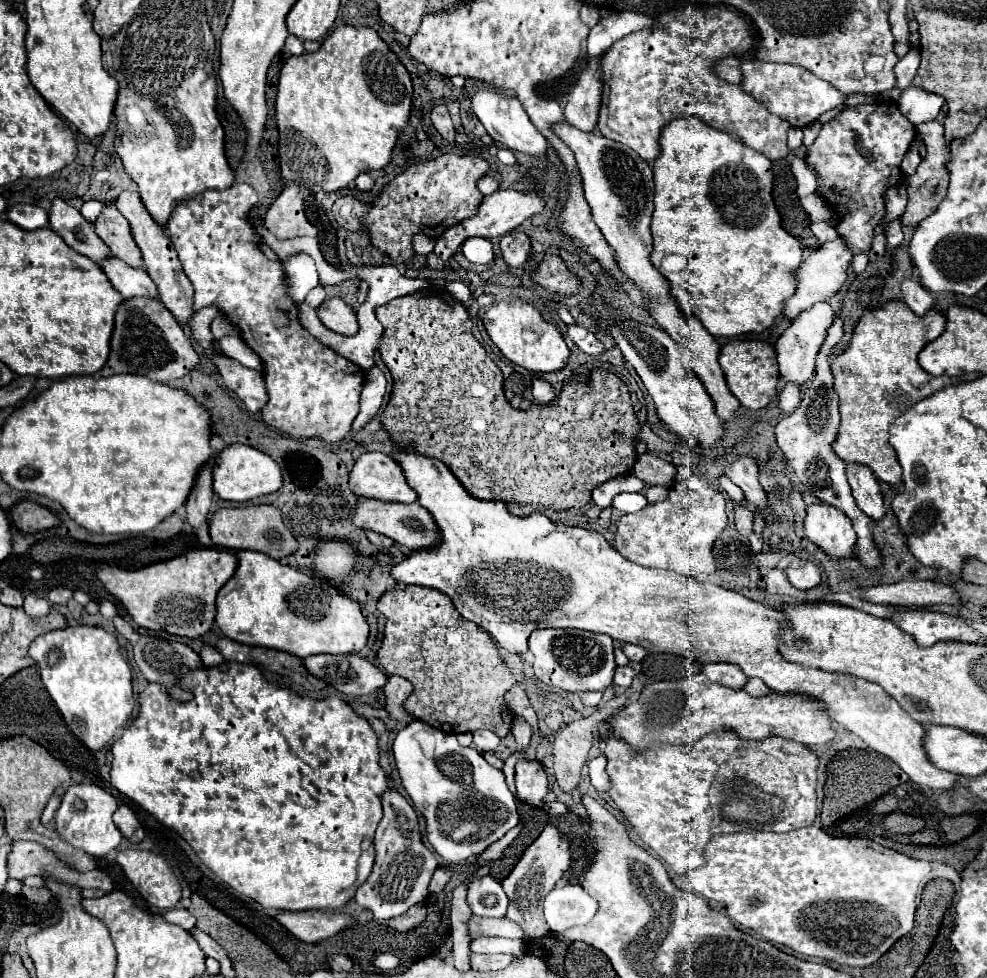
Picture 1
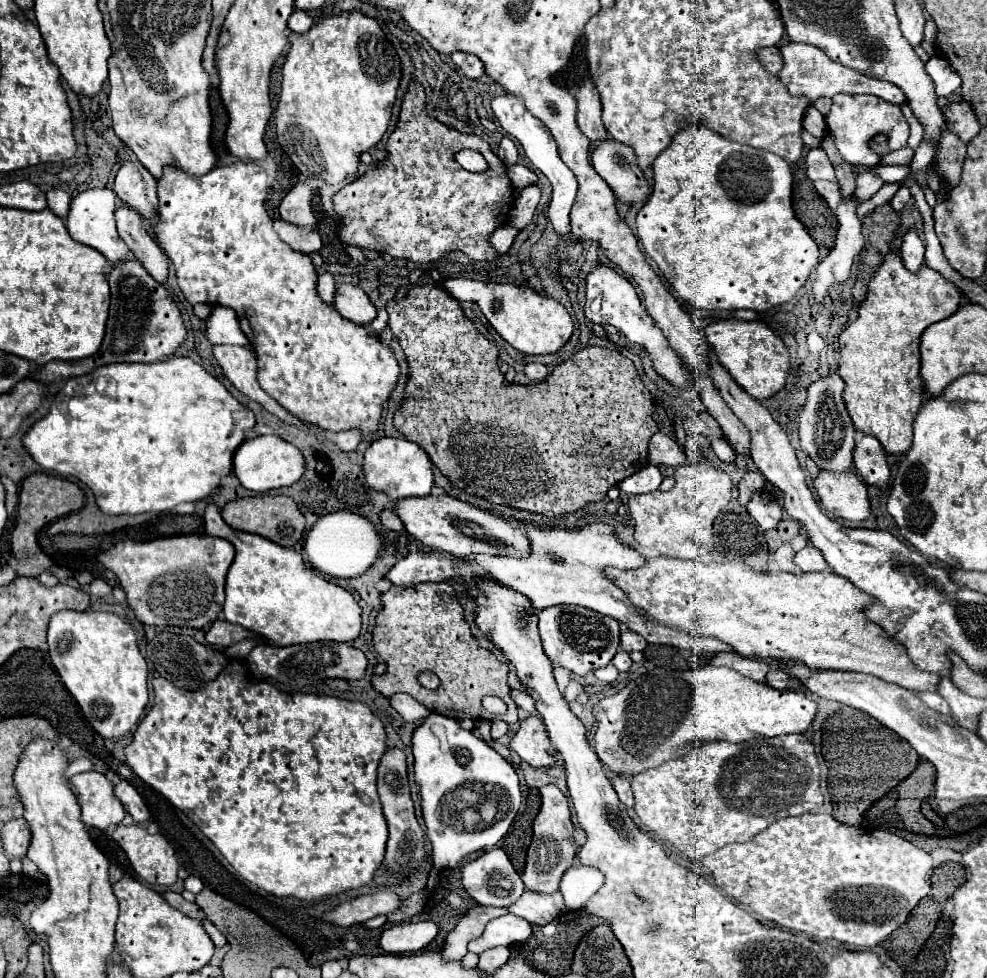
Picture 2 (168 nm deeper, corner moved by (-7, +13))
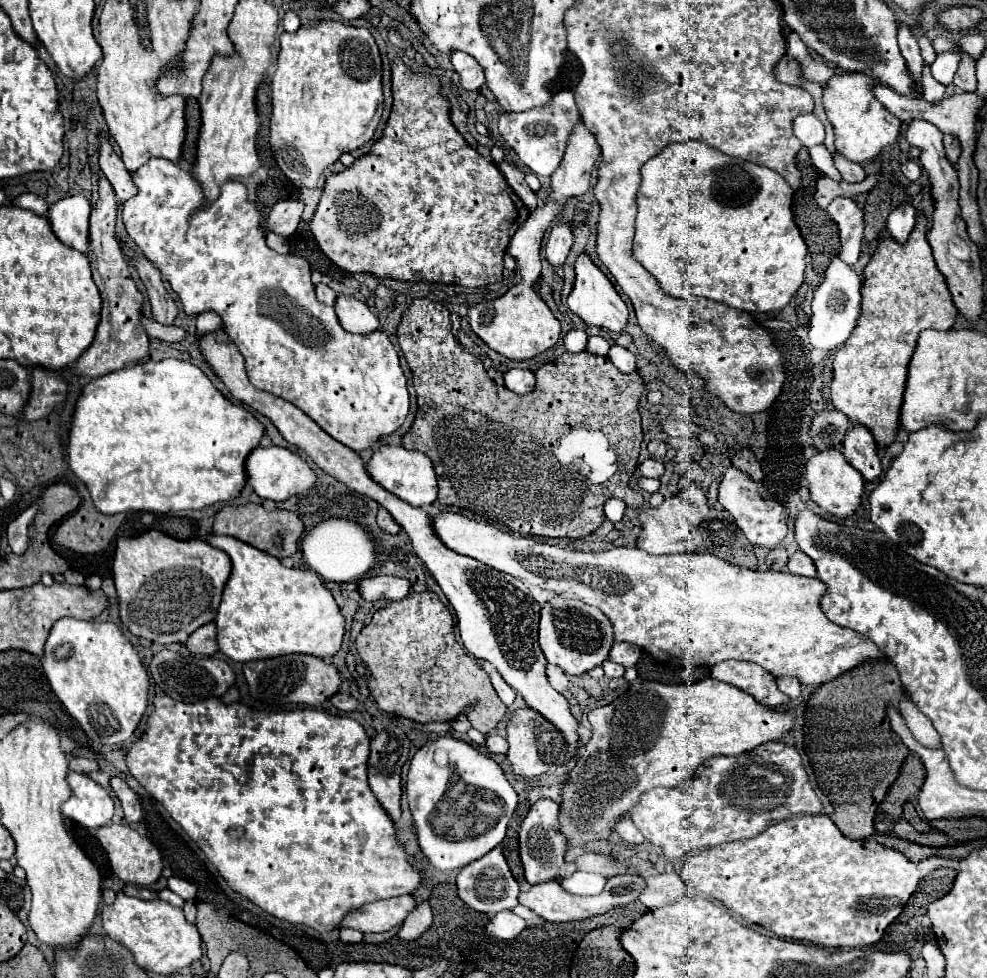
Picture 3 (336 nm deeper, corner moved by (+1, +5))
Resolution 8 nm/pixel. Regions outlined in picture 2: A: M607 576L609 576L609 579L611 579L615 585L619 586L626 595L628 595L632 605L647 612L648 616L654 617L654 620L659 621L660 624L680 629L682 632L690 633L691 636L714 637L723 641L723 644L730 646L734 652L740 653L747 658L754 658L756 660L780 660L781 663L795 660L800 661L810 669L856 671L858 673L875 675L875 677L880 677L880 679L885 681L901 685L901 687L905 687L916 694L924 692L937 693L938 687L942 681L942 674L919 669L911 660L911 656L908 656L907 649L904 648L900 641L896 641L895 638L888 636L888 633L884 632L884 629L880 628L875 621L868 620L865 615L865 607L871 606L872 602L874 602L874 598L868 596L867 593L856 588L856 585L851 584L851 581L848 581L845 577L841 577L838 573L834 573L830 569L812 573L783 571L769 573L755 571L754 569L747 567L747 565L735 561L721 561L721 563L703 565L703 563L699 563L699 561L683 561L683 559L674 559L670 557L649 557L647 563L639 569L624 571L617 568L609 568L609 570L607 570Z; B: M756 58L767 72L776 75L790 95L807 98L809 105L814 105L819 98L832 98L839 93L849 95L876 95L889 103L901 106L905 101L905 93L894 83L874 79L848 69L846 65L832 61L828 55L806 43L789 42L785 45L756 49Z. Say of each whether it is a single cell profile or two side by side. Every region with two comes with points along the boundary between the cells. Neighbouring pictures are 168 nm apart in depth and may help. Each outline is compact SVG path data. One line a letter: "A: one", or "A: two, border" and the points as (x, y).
A: one
B: two, border (778, 48), (782, 66), (776, 74)

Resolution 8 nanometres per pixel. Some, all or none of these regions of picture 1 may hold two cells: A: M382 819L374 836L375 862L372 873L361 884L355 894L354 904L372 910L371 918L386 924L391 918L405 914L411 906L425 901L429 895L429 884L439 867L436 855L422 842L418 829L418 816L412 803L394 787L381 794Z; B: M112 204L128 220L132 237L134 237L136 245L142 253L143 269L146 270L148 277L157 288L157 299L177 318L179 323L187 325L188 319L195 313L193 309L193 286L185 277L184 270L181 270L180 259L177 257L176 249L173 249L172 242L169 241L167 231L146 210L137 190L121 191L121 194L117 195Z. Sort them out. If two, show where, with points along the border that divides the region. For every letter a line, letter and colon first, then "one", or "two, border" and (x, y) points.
A: one
B: one

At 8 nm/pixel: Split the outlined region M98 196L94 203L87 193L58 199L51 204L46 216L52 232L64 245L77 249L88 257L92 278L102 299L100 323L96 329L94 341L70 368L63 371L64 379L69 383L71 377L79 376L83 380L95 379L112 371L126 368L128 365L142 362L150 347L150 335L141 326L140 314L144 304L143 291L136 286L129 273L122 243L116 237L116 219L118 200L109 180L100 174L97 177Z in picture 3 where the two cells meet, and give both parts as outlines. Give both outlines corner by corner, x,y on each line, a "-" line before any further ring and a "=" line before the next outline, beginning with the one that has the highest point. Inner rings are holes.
100,174
97,177
98,196
96,197
89,219
88,257
92,278
102,299
100,323
96,329
94,341
70,368
63,371
64,379
69,383
71,377
79,376
83,380
95,379
112,371
126,368
128,365
142,362
150,347
150,335
141,326
140,314
144,304
143,291
136,286
129,273
122,243
116,237
116,219
118,200
109,180
=
87,193
58,199
51,204
46,216
51,224
52,232
64,245
87,254
89,248
88,228
93,203

